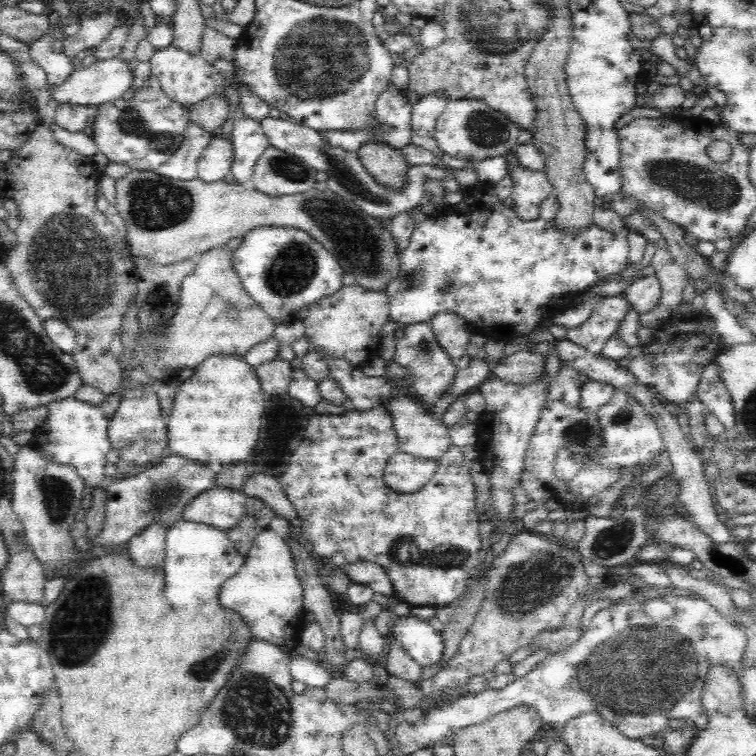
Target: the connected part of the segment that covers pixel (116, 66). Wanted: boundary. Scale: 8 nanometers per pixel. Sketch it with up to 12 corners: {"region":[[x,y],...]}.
{"region":[[120,58],[79,66],[62,86],[60,104],[93,109],[116,102],[134,76]]}

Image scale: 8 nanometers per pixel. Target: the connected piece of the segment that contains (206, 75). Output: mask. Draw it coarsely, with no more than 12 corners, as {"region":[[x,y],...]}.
{"region":[[174,44],[150,60],[162,91],[188,112],[224,98],[222,74]]}

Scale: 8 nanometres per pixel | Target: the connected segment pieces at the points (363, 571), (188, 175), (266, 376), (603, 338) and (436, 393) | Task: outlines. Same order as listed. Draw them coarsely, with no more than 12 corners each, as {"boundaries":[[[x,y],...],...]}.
{"boundaries":[[[372,562],[339,568],[351,583],[394,598],[390,577]],[[189,121],[183,141],[157,172],[198,179],[197,162],[210,132]],[[274,359],[254,368],[265,394],[283,394],[293,367]],[[621,294],[603,297],[565,339],[600,355],[630,309]],[[430,322],[412,324],[393,360],[402,387],[428,408],[458,372]]]}

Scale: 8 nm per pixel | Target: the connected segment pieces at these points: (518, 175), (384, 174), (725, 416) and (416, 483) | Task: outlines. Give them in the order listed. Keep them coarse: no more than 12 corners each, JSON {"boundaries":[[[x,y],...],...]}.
{"boundaries":[[[508,162],[516,214],[536,220],[554,195],[546,173]],[[369,138],[358,152],[381,186],[408,182],[401,150]],[[712,358],[695,395],[725,430],[735,429],[732,399]],[[398,451],[384,483],[400,493],[419,491],[439,463]]]}

